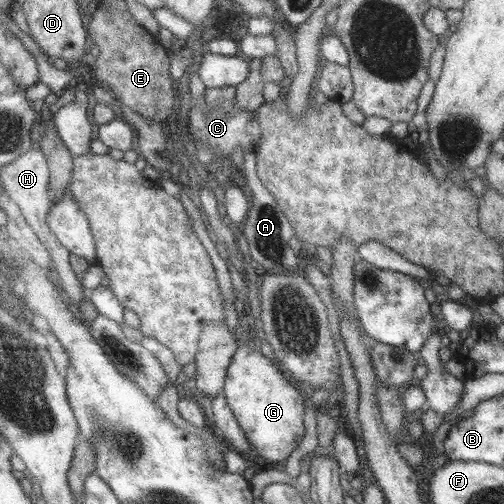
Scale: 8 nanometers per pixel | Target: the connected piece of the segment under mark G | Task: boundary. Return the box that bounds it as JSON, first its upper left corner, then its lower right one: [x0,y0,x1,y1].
[223,342,307,465]

